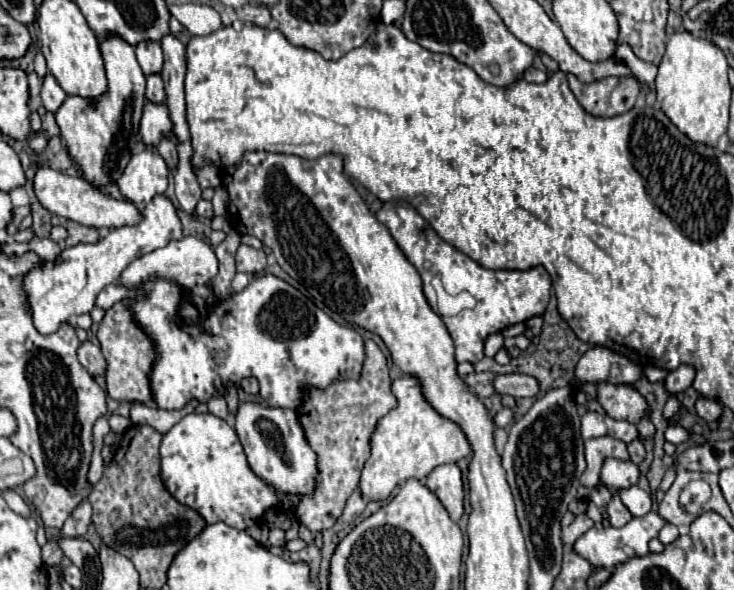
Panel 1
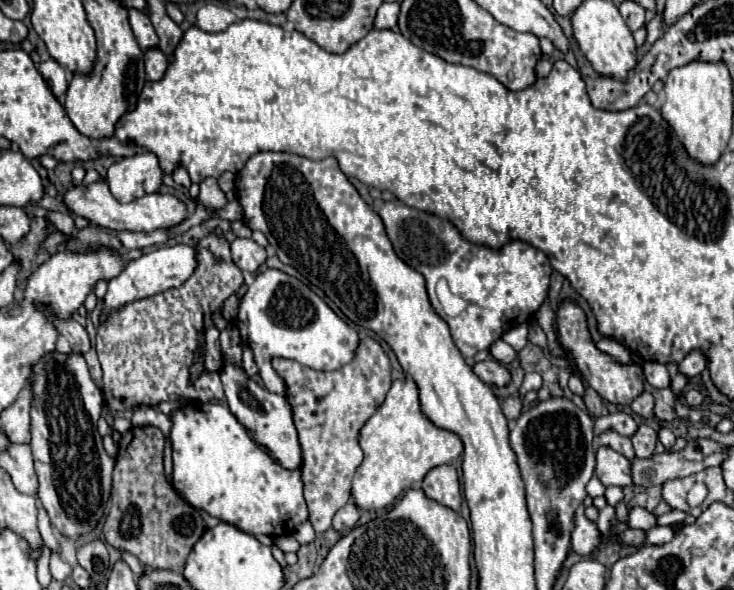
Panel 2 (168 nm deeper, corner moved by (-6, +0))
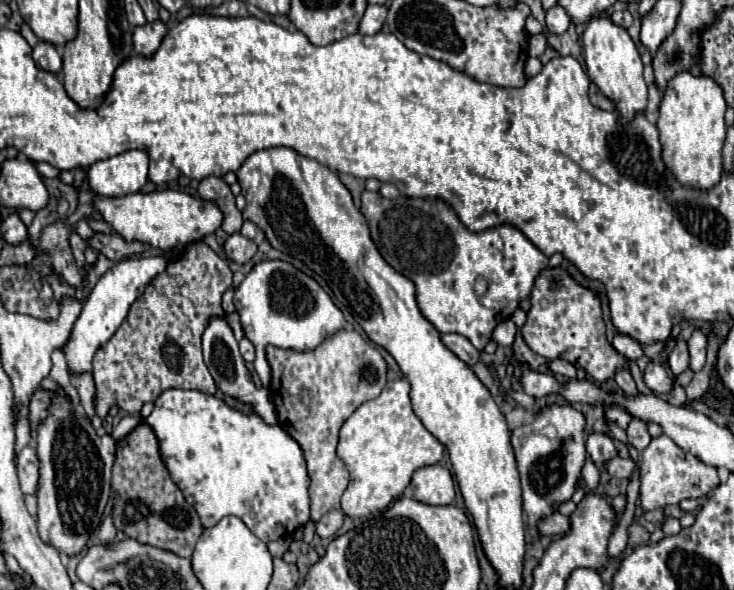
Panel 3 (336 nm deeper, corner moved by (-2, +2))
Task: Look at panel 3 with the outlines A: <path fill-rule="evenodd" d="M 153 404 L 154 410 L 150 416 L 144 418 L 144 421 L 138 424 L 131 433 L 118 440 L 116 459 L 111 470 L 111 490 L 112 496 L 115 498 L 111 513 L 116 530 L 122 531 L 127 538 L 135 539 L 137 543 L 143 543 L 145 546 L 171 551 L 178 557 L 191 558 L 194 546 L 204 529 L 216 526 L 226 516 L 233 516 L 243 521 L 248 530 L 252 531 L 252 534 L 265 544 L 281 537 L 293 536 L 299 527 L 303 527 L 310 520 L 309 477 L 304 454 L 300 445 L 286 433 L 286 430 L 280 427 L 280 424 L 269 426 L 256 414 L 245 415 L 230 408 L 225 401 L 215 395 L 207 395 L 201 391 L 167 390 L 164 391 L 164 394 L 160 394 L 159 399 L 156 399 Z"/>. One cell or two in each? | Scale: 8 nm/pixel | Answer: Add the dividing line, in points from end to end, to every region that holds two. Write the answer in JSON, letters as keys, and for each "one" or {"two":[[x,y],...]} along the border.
{"A":{"two":[[144,420],[155,434],[161,461],[171,480],[205,527]]}}

